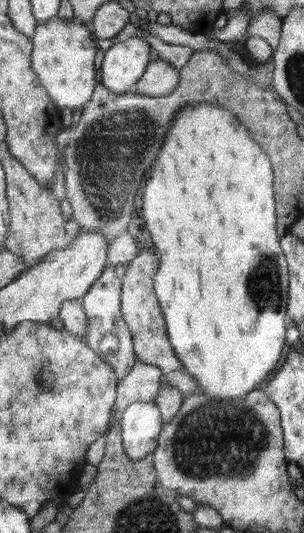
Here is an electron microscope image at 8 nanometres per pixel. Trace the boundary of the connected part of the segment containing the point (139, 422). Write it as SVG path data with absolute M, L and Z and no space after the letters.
M136 402L117 417L123 429L124 449L132 460L144 460L158 449L164 422L155 402Z

